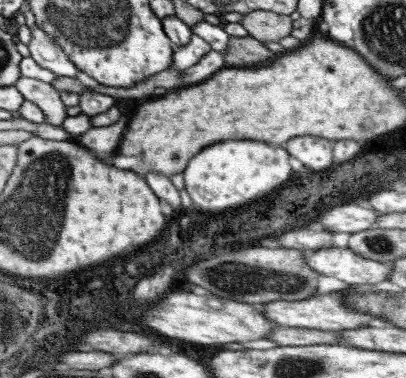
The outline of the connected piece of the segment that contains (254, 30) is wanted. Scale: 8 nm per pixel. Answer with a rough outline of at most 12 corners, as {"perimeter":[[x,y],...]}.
{"perimeter":[[254,10],[240,24],[260,43],[278,43],[293,30],[290,15]]}

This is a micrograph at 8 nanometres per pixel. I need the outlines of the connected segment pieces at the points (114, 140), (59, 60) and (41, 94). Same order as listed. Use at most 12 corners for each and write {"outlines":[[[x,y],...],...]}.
{"outlines":[[[126,114],[112,126],[92,127],[76,138],[90,154],[110,154],[126,128]],[[36,24],[30,28],[31,57],[58,77],[80,69]],[[21,76],[14,87],[61,126],[68,117],[51,84]]]}

